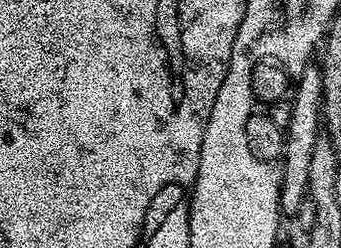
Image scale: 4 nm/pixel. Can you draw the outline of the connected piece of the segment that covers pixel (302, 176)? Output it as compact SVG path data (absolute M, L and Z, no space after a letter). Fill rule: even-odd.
M310 63L302 71L300 77L296 78L295 88L291 93L289 123L283 129L285 152L279 165L279 208L285 215L296 214L299 203L303 203L303 199L309 192L307 174L311 164L311 154L315 148L315 139L323 129L322 91L320 68L316 64Z

